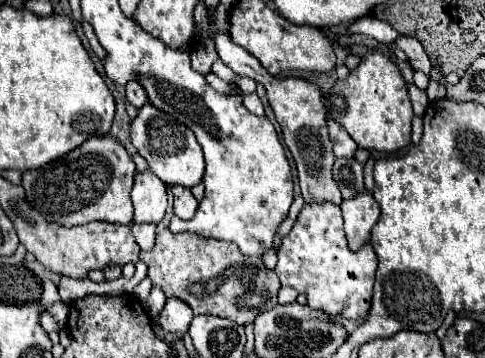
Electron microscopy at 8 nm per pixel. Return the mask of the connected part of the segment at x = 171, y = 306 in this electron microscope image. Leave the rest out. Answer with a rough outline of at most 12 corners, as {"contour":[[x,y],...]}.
{"contour":[[174,298],[160,312],[160,326],[174,334],[188,332],[190,306]]}

